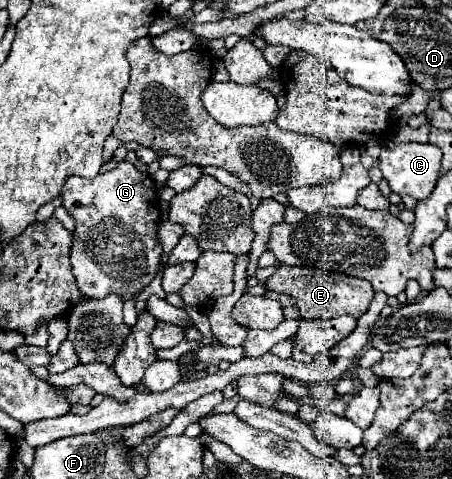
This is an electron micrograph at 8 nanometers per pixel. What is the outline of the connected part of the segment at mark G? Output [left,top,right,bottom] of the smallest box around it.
[60,159,162,299]

